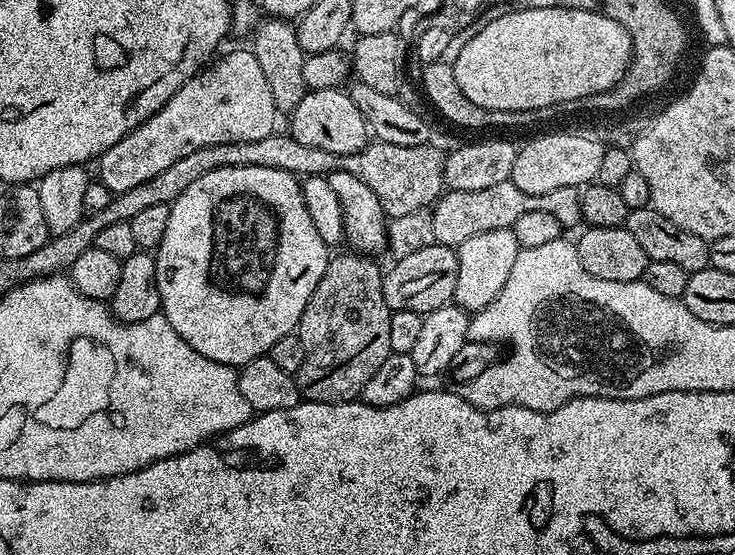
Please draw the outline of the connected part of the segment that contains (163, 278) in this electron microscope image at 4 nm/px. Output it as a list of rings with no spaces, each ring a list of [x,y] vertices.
[[[234,166],[202,174],[202,178],[198,178],[198,182],[190,182],[190,186],[186,186],[186,190],[182,190],[180,197],[170,206],[170,222],[166,225],[166,234],[162,234],[162,242],[154,249],[160,312],[168,319],[170,326],[178,330],[181,338],[190,342],[194,350],[198,350],[198,354],[214,362],[242,366],[254,358],[268,355],[270,346],[274,346],[278,338],[299,329],[302,310],[306,310],[306,302],[310,302],[314,286],[322,282],[322,274],[326,274],[330,259],[330,245],[322,242],[322,234],[318,234],[318,226],[314,226],[314,218],[310,218],[310,210],[306,210],[300,186],[301,181],[286,170],[270,170],[270,166]]]

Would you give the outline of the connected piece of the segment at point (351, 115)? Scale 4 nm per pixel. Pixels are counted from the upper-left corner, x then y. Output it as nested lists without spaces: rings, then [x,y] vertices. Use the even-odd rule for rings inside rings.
[[[318,88],[305,91],[302,102],[290,114],[290,134],[306,146],[318,146],[318,150],[330,150],[330,154],[354,154],[370,142],[368,123],[362,118],[362,110],[347,91],[340,88]]]

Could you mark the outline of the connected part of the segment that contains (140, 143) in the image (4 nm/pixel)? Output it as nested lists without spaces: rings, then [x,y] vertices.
[[[247,47],[222,56],[187,80],[158,114],[102,153],[98,158],[98,176],[112,193],[131,190],[146,182],[146,178],[162,174],[166,166],[174,166],[178,158],[186,158],[186,154],[194,154],[194,150],[202,146],[214,146],[218,142],[254,142],[254,138],[266,138],[277,131],[274,94],[270,94],[258,58],[254,58]]]

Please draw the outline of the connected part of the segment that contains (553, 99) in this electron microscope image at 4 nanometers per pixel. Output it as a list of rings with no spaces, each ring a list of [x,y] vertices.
[[[560,8],[519,9],[510,14],[502,14],[489,24],[484,24],[482,30],[478,30],[478,34],[474,34],[474,38],[470,38],[466,42],[466,46],[462,46],[458,58],[451,66],[454,78],[458,78],[458,90],[462,90],[462,94],[466,94],[466,98],[470,98],[470,102],[482,106],[492,114],[498,114],[498,112],[515,112],[515,114],[521,114],[523,112],[531,112],[533,108],[545,108],[551,104],[563,106],[569,104],[571,100],[581,100],[587,96],[593,96],[596,92],[606,92],[622,79],[631,60],[632,40],[630,34],[623,25],[604,15],[601,11],[587,12],[586,10],[580,9]]]

